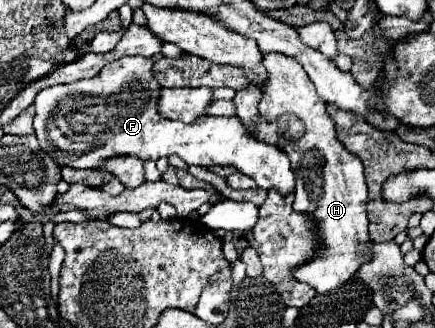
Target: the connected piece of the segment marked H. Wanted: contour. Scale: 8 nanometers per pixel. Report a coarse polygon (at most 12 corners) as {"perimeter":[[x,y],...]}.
{"perimeter":[[265,54],[259,114],[293,112],[293,210],[321,228],[291,270],[327,294],[371,260],[367,184],[303,66]]}

